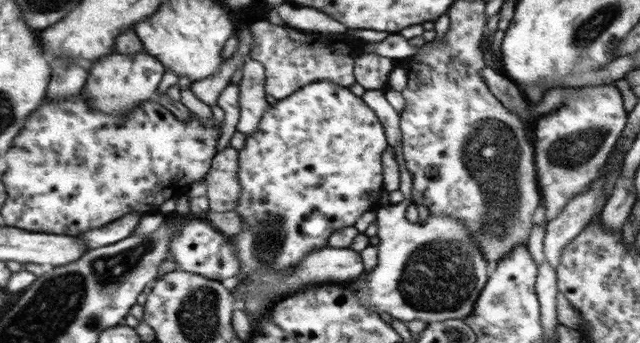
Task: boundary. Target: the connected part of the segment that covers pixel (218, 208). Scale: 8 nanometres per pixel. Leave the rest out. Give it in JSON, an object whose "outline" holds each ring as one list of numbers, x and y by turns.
{"outline":[[226,146,215,154,207,180,209,208,212,212,234,211,239,204,242,185,238,179,239,152,232,146]]}

